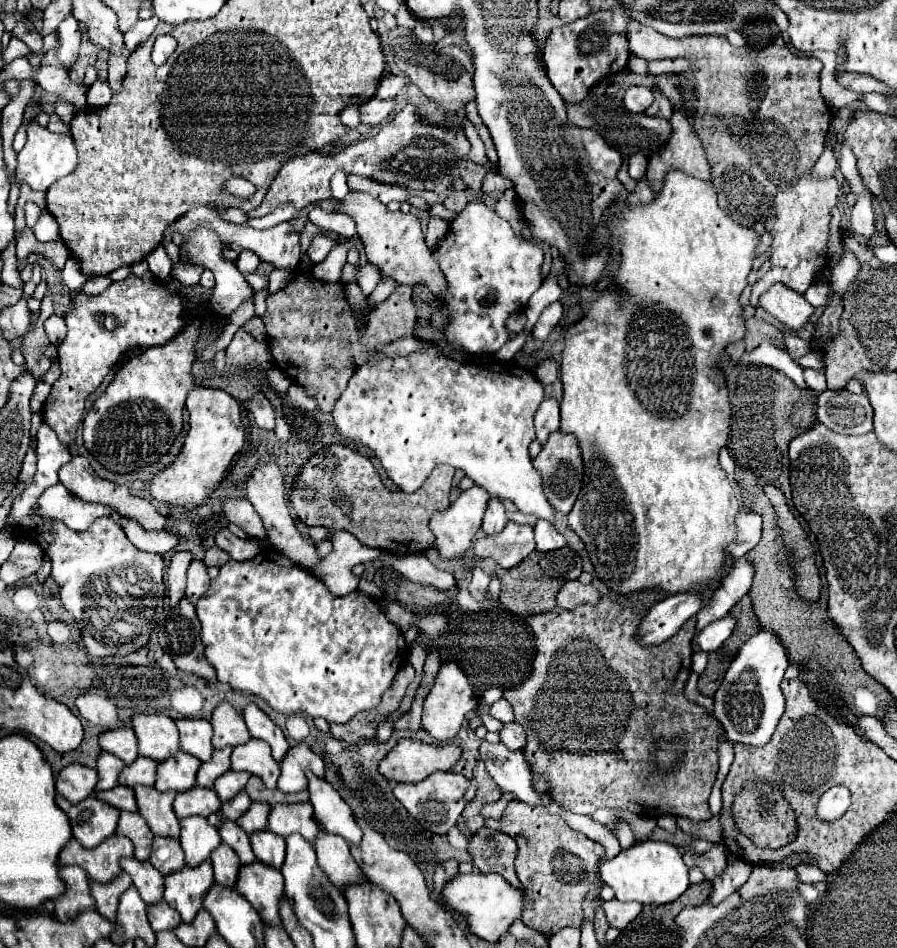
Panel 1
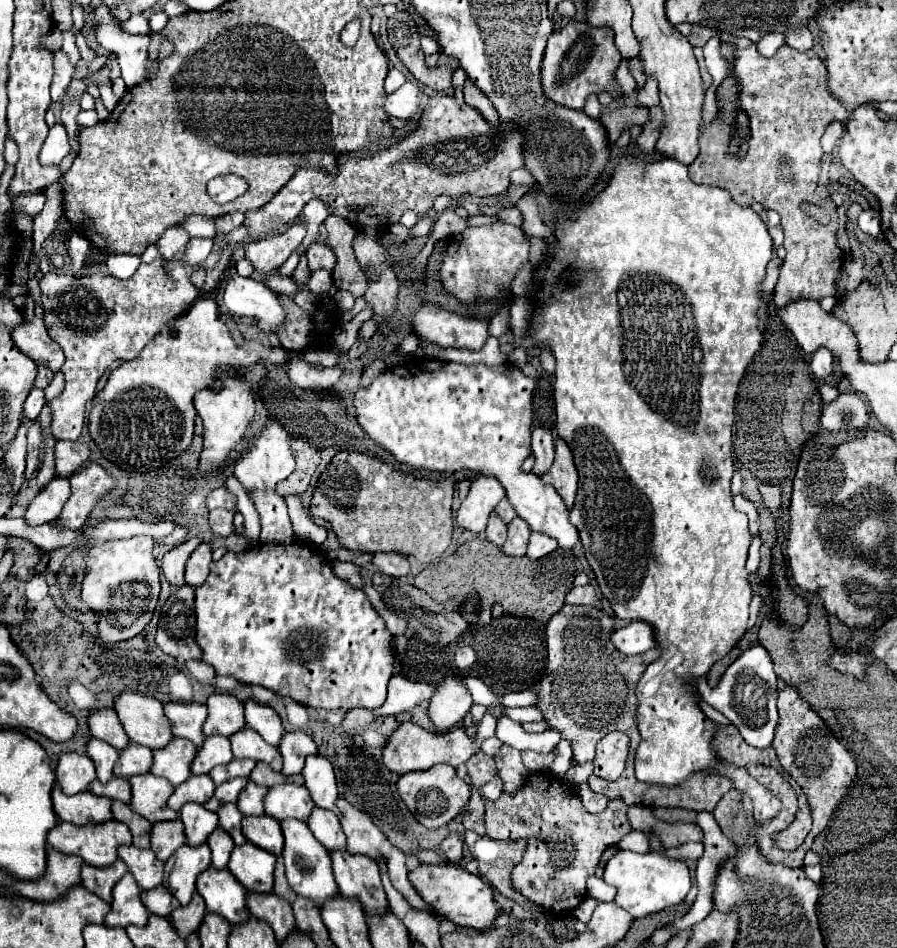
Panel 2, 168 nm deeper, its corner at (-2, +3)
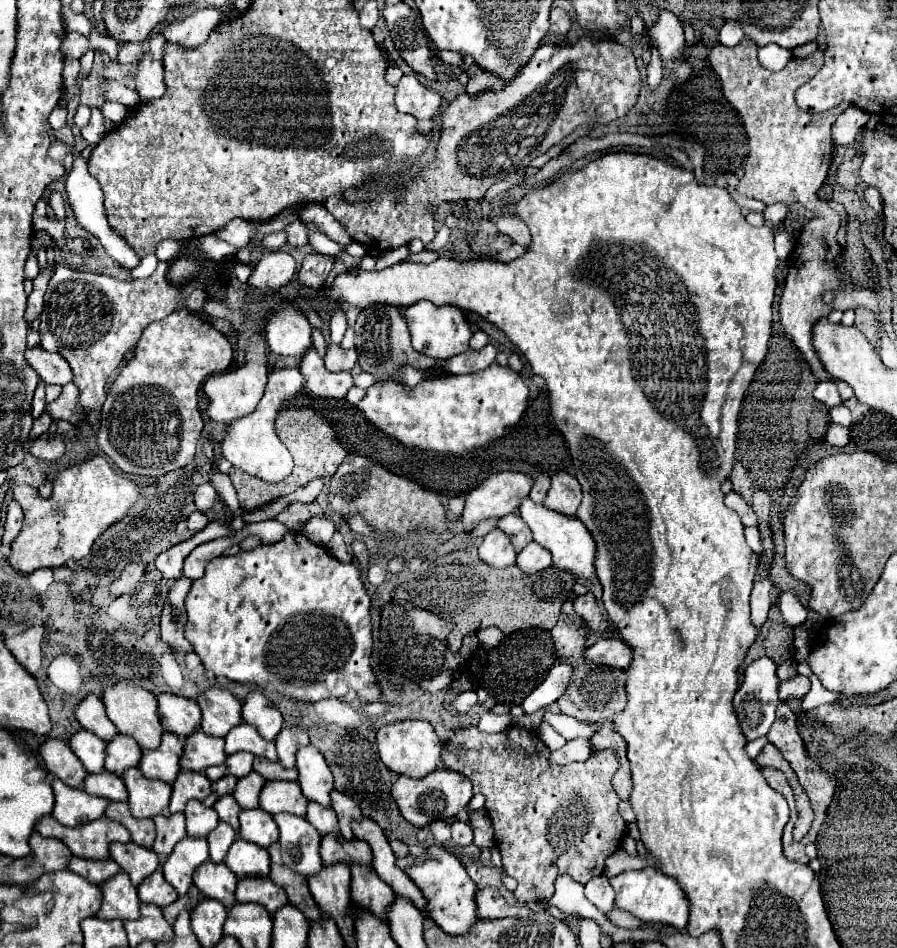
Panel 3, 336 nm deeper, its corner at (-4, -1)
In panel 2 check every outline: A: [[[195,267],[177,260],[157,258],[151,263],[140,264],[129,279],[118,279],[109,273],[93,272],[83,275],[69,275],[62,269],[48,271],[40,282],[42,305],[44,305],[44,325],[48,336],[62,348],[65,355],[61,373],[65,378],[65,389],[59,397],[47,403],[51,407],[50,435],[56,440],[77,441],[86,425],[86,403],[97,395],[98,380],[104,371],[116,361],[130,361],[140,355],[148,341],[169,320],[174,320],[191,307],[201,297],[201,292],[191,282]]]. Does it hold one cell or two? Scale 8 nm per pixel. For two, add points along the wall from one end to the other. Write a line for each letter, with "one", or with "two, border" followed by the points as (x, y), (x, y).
A: one

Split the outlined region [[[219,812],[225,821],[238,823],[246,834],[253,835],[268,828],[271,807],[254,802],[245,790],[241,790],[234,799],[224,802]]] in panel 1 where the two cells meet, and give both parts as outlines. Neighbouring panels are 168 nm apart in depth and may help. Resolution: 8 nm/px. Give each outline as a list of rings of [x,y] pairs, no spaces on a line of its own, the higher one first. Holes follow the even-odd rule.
[[[241,790],[234,796],[234,799],[224,802],[221,806],[220,813],[225,821],[237,823],[240,817],[248,811],[253,800],[248,796],[245,790]]]
[[[253,801],[248,811],[237,821],[238,826],[249,835],[264,832],[268,828],[270,812],[268,804]]]

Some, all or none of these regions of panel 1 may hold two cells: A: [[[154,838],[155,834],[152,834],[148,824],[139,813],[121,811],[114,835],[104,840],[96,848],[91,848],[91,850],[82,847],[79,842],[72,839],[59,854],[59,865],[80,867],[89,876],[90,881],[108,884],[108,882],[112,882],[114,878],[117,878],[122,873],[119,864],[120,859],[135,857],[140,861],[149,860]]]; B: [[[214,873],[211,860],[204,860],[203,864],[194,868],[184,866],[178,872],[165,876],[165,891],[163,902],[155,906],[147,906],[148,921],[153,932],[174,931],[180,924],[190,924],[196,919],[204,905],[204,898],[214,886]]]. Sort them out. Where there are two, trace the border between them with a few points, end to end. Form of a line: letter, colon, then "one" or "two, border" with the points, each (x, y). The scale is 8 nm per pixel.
A: two, border (115, 833), (124, 835), (133, 844), (133, 856)
B: two, border (163, 902), (177, 912), (182, 922)

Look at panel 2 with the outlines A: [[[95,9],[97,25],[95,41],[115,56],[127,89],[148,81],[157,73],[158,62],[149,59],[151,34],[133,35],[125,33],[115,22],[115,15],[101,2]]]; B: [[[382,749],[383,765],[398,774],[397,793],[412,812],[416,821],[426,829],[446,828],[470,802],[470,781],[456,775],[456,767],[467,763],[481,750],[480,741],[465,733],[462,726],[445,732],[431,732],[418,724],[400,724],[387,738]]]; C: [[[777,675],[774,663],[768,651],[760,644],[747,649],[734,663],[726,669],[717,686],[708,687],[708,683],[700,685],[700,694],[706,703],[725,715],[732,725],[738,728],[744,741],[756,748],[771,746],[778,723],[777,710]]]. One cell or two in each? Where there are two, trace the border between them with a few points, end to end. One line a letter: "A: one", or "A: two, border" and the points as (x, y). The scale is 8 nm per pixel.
A: one
B: two, border (454, 768), (450, 764), (442, 762), (434, 764), (425, 770), (405, 772), (399, 776)
C: one

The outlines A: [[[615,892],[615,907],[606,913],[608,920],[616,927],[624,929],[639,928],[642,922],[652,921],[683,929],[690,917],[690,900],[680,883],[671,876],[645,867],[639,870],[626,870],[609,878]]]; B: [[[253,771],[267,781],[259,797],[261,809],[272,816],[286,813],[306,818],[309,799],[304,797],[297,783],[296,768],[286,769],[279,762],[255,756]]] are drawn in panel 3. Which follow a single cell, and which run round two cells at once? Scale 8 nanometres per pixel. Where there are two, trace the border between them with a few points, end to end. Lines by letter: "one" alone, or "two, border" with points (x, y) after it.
A: two, border (615, 907), (618, 906), (629, 912), (641, 922)
B: two, border (267, 782), (270, 780), (296, 782)

